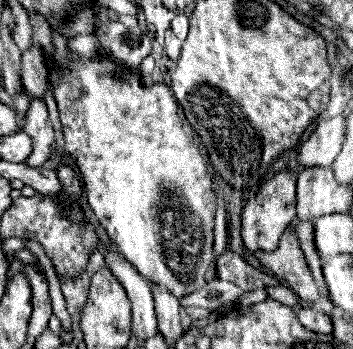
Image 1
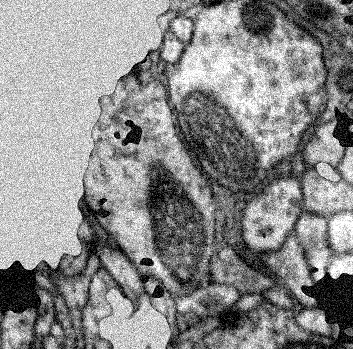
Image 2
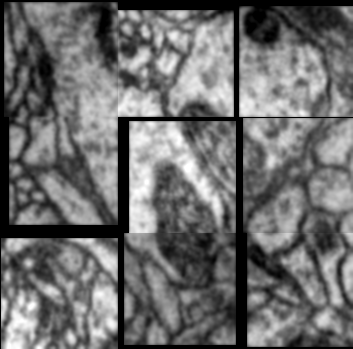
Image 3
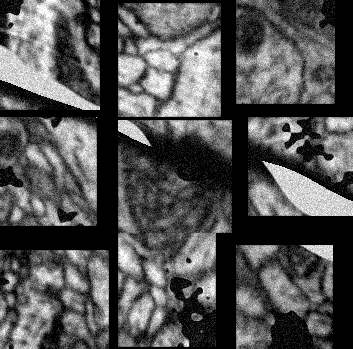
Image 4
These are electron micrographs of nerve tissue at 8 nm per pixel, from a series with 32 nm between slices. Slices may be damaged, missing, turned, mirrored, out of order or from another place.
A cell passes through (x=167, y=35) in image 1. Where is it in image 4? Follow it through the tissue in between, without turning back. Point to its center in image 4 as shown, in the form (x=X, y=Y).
(x=159, y=85)

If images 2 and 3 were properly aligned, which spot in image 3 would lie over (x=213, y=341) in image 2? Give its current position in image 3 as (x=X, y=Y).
(x=218, y=337)

